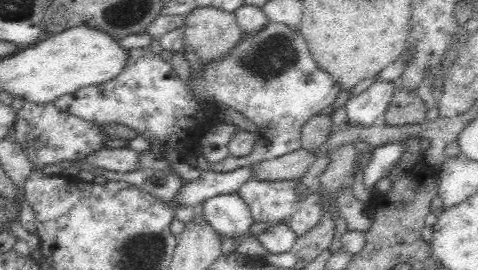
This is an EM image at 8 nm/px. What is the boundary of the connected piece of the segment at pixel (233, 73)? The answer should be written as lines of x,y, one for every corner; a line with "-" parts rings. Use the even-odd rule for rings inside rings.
268,21
265,27
263,27
260,31
254,32
253,34
244,33
239,43
237,43
237,45
233,45
233,47
227,51
227,55
221,55
219,59
213,59
213,61
202,63
202,67
199,70
192,69
191,75
185,80
180,78
180,76
175,73
173,64
171,64
170,61
163,59
160,54
151,52
151,50
145,47
133,47
127,50
125,67
123,67
121,71
119,71
119,73
113,77
113,79
110,79
105,83
85,87
84,89
78,90
77,93
73,93
71,95
63,95
61,99
57,99
54,105
57,106
57,109
61,112
76,115
78,118
84,119
85,121
91,122
93,124
102,126
103,124
119,123
121,125
125,125
125,127
133,129
137,136
141,136
149,142
147,149
144,149
143,151
137,151
139,152
139,155
137,155
137,170
157,170
161,172
171,172
171,174
175,174
175,176
179,178
179,184
181,184
182,188
188,181
172,170
171,164
166,158
166,154
169,152
176,153
178,155
178,159
182,160
183,157
185,157
188,153
191,153
191,151
194,149
197,151
200,145
200,137
203,135
204,131
207,128
211,129
217,124
224,126
222,120
230,115
233,111
243,114
245,117
247,117
247,119
251,119
251,121
257,125
259,130
262,129
263,135
267,132
270,125
269,123
271,123
271,151
269,151
269,157
277,157
277,155
285,155
287,152
297,151
297,149
302,147
301,127
303,123
305,123
307,119
311,119
311,117
314,115
323,112
324,109
329,108
331,104
334,103
339,92
340,87
337,85
337,82
333,81
333,77
329,76
327,72
317,67
312,53
308,48
307,41
303,38
303,36
301,36
299,29
289,27
283,23
-
283,133
285,133
285,143
279,143
279,139
281,139
281,135
283,135

